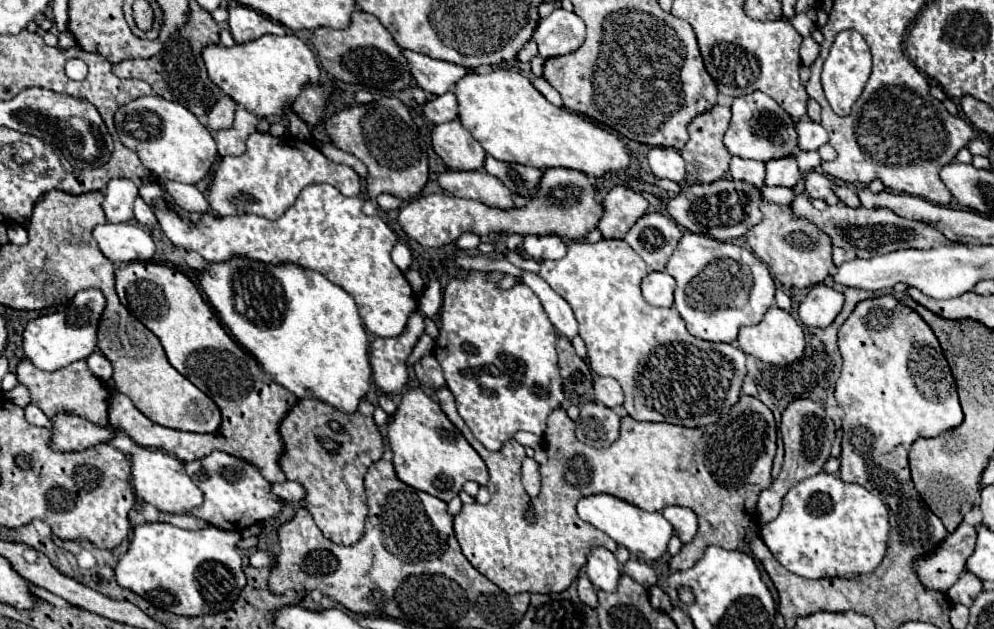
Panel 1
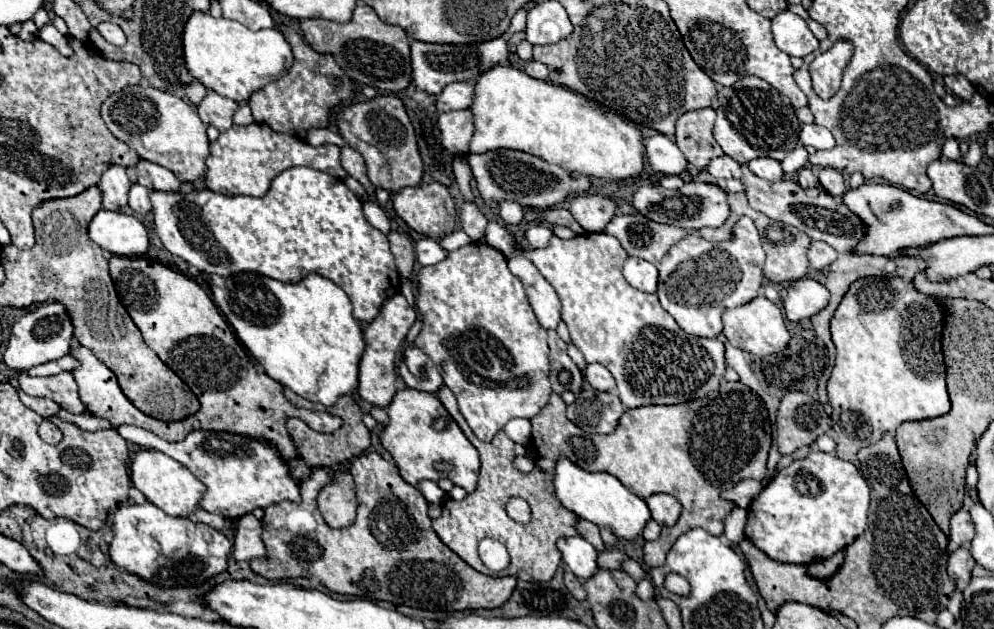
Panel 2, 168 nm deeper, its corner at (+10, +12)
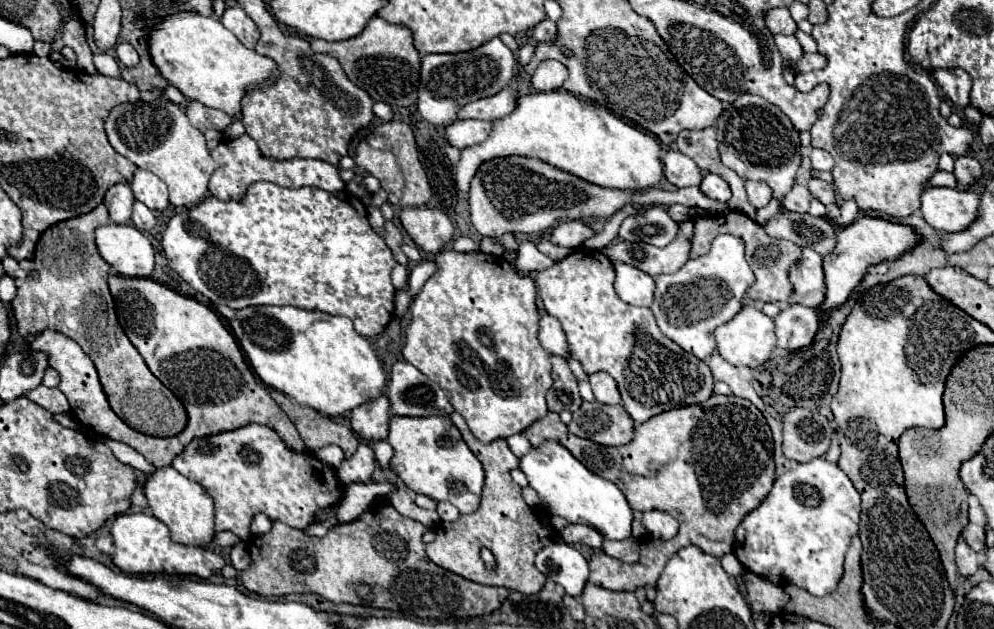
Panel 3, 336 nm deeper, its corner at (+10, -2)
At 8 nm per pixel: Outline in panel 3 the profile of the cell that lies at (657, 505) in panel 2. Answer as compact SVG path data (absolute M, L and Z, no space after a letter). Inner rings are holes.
M649 510L649 512L643 512L643 526L647 528L647 532L653 536L653 538L663 538L663 540L669 540L677 534L677 520L667 514L667 512L661 512L661 510Z

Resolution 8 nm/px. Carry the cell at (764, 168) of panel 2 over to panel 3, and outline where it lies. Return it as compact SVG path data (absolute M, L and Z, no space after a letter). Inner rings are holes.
M747 180L747 182L745 182L745 190L747 190L749 202L751 202L755 208L767 206L769 200L771 200L771 188L769 188L765 182Z

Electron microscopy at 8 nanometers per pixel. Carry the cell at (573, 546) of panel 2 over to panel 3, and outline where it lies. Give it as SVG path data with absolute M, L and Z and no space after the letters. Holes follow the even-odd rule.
M553 542L537 552L535 568L551 578L555 584L563 586L563 590L573 598L581 596L583 586L589 578L587 560L581 556L579 550L565 542Z

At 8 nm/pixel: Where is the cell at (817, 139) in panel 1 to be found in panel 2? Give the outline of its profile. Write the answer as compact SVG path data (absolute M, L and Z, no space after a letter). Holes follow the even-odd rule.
M803 124L799 140L803 146L813 146L817 150L829 150L835 146L833 134L827 128L817 126L817 124Z

